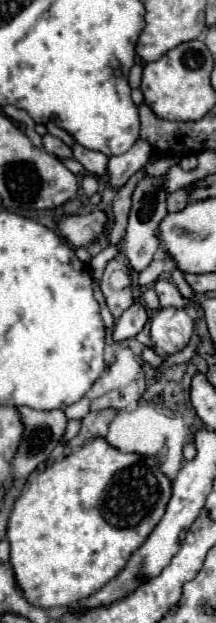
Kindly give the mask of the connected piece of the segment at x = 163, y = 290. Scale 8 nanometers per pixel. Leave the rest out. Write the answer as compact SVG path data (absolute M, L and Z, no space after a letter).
M157 280L153 288L155 288L155 292L157 292L157 296L159 296L159 304L161 304L163 308L167 308L167 306L183 308L183 306L189 304L189 300L185 300L185 298L179 294L177 286L175 286L173 282L169 282L169 280Z

